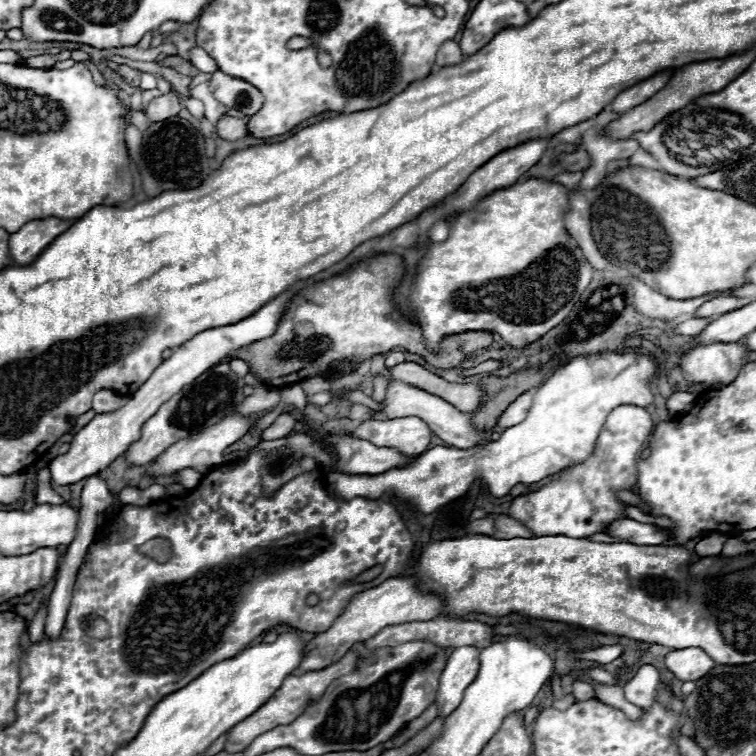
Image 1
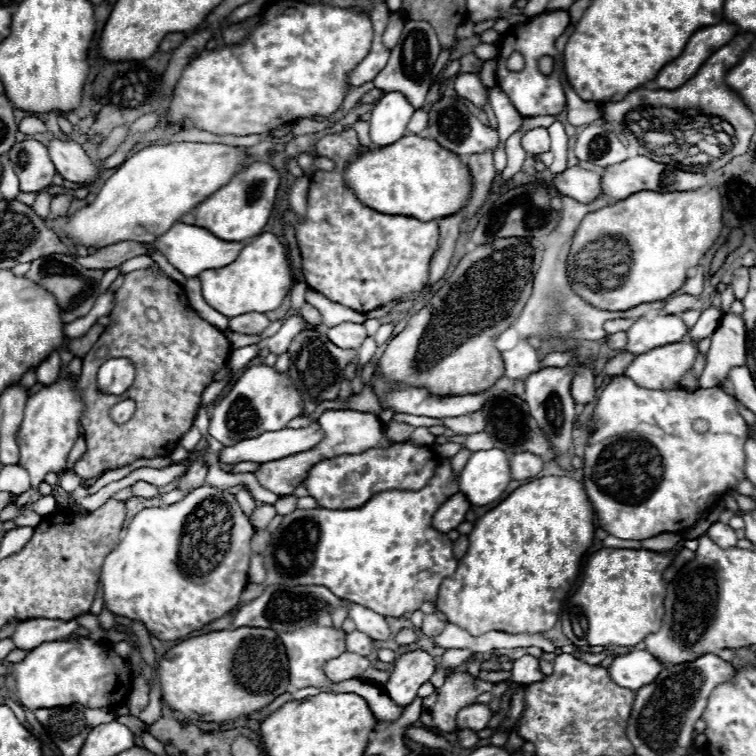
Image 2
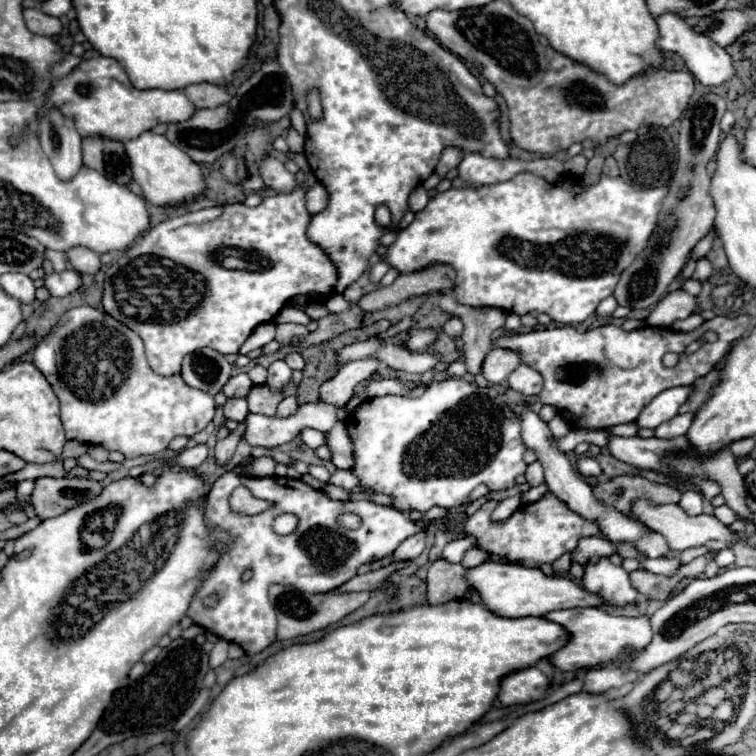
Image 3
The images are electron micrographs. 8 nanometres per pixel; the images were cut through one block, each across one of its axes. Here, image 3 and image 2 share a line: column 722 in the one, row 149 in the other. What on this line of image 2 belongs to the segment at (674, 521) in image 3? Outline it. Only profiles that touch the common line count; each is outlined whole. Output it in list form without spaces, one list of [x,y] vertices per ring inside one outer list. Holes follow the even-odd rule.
[[[534,128],[534,130],[526,132],[524,138],[522,138],[522,148],[524,148],[528,154],[548,152],[548,150],[550,150],[548,130],[546,130],[546,128]]]

